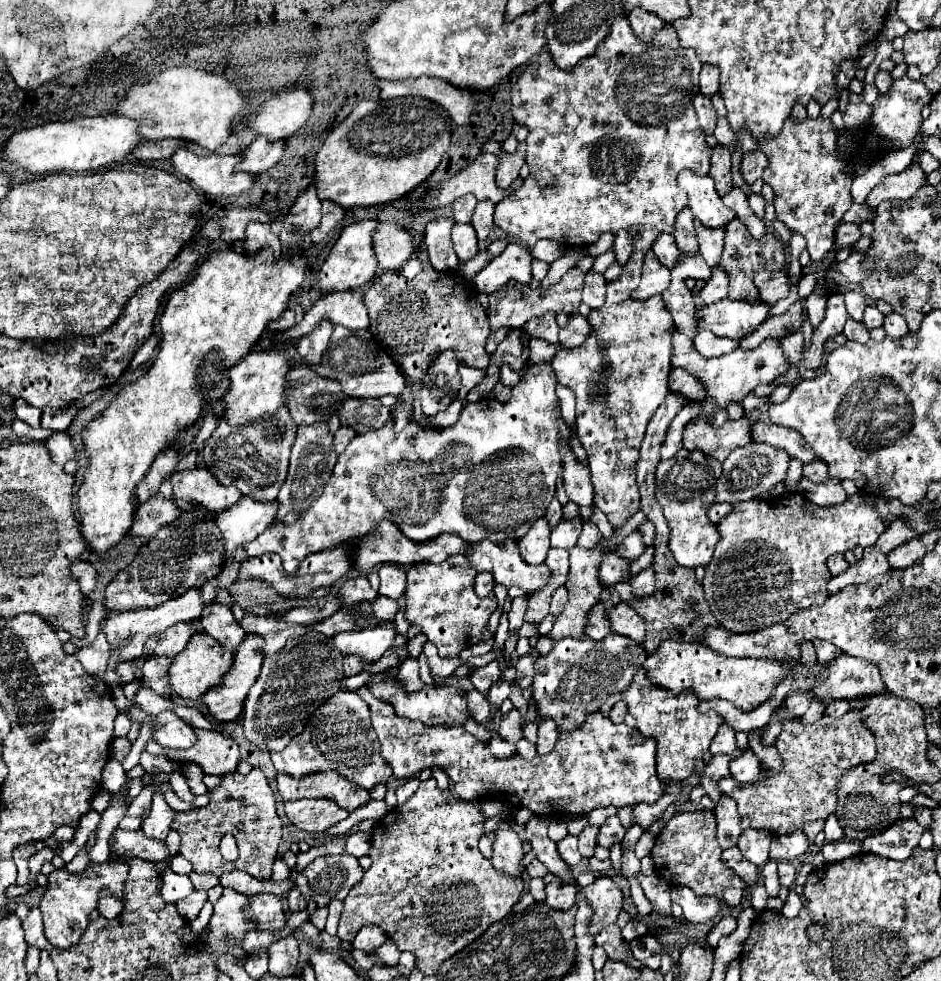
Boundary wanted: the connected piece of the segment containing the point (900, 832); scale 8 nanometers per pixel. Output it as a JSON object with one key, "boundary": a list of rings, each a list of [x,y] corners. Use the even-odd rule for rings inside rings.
{"boundary":[[[914,817],[900,819],[880,835],[864,839],[862,853],[874,853],[888,859],[904,861],[912,853],[912,849],[918,845],[922,833],[924,833],[924,827],[918,825]]]}

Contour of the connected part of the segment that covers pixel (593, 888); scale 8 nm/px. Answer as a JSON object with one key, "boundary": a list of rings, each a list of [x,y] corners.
{"boundary":[[[598,877],[592,885],[580,889],[578,895],[584,897],[588,905],[594,909],[594,915],[590,921],[592,931],[600,931],[606,925],[616,923],[616,917],[622,909],[622,893],[610,877]]]}

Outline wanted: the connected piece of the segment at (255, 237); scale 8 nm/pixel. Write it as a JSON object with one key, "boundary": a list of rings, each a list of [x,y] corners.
{"boundary":[[[250,223],[246,227],[244,249],[248,255],[258,255],[260,251],[266,251],[266,249],[270,249],[274,253],[274,259],[278,259],[282,255],[278,235],[272,233],[270,225],[262,225],[262,223]]]}

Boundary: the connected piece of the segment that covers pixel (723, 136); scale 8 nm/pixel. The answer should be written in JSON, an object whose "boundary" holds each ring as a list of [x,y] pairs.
{"boundary":[[[718,117],[718,125],[716,125],[716,129],[714,129],[714,137],[718,139],[720,145],[732,149],[736,135],[734,135],[734,131],[730,129],[730,125],[728,125],[728,121],[726,121],[724,117]]]}

